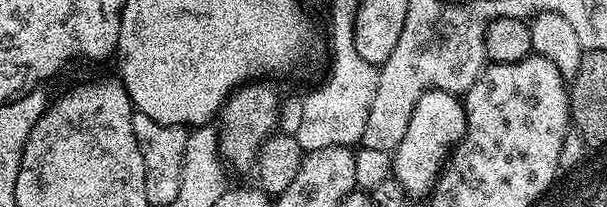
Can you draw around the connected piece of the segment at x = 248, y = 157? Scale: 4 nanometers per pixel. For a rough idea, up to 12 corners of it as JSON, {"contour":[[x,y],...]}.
{"contour":[[249,82],[218,115],[220,157],[251,171],[277,133],[275,85]]}

